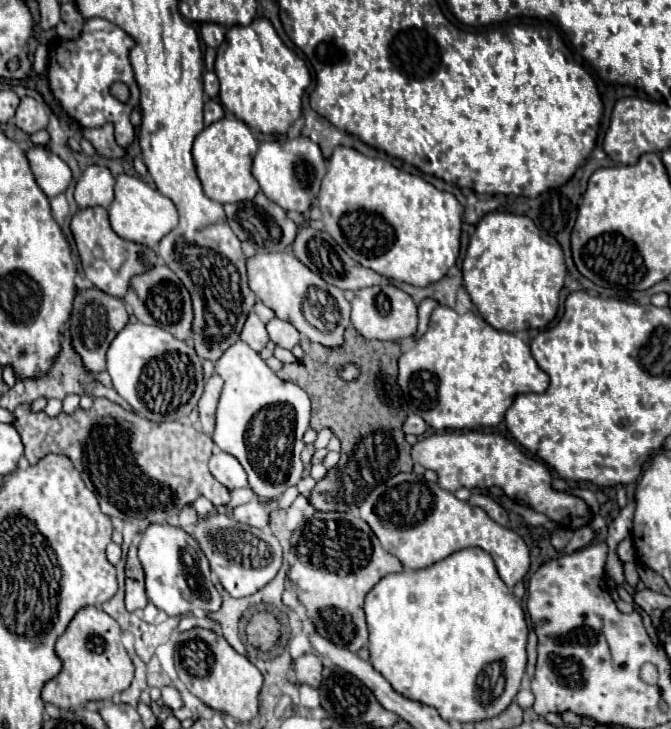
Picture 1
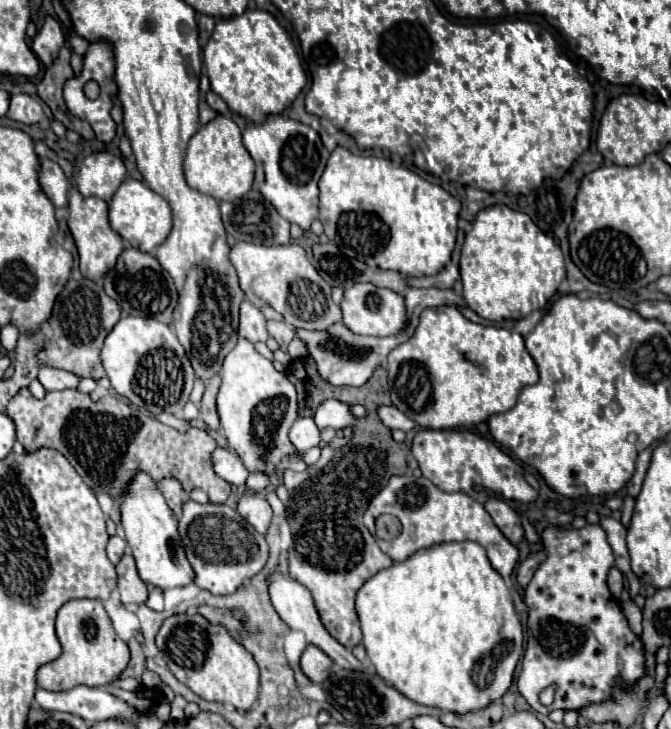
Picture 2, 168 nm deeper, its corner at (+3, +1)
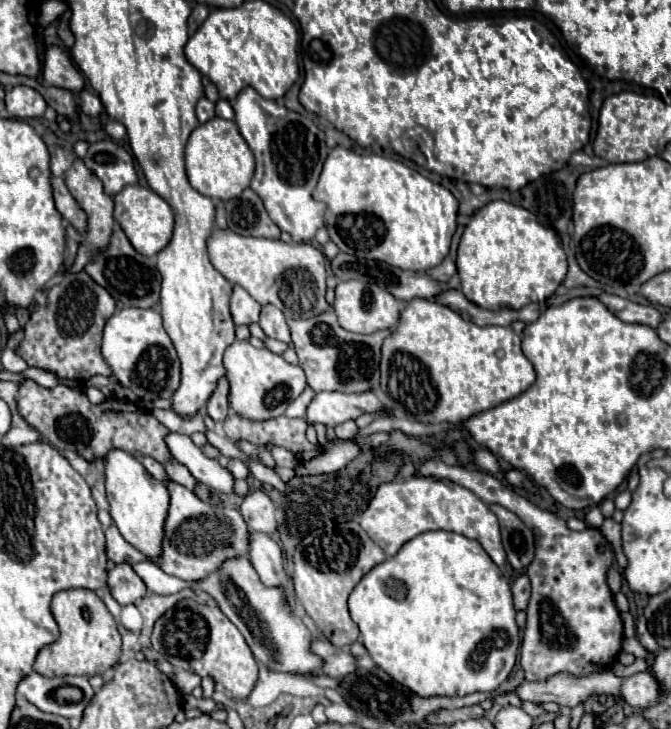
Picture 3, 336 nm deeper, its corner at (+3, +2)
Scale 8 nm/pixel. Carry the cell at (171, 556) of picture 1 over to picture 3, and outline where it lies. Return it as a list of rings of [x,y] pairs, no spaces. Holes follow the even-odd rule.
[[[115,448],[105,456],[105,490],[111,518],[119,528],[121,536],[133,546],[137,546],[137,550],[141,550],[143,554],[157,560],[161,552],[165,514],[169,508],[169,492],[165,490],[165,486],[155,480],[135,456]]]

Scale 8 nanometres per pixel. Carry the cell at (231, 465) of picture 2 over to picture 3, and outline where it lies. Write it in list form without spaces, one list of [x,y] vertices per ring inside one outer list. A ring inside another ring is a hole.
[[[219,456],[217,462],[221,466],[225,466],[235,478],[247,478],[249,476],[249,468],[241,462],[241,460],[235,460],[235,458],[227,458],[227,456]]]

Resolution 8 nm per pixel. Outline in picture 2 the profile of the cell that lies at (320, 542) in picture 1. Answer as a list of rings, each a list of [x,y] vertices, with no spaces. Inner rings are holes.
[[[333,519],[333,521],[313,521],[299,529],[295,535],[293,549],[289,553],[289,575],[307,585],[317,603],[317,613],[325,629],[347,649],[361,643],[359,617],[355,613],[355,595],[359,587],[371,579],[381,569],[393,565],[393,559],[385,555],[375,537],[361,521],[353,519]]]

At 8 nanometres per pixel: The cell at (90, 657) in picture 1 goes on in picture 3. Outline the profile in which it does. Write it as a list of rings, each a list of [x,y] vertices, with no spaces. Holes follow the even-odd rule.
[[[85,588],[61,590],[51,600],[51,612],[59,624],[59,638],[53,644],[47,644],[39,650],[33,670],[45,676],[93,676],[103,674],[121,656],[121,634],[117,622],[103,604],[103,600]]]

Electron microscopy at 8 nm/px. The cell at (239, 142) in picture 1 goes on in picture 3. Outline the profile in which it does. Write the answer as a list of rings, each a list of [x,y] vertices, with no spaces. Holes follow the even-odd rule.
[[[213,118],[205,124],[199,124],[191,132],[185,146],[185,168],[189,182],[197,192],[227,202],[237,198],[249,186],[255,170],[255,160],[235,122]]]

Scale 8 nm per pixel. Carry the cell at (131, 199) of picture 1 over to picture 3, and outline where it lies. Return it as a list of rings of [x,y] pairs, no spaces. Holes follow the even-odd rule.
[[[133,184],[125,186],[125,190],[121,190],[113,200],[115,200],[115,220],[121,224],[129,242],[139,254],[153,256],[169,244],[173,234],[173,210],[159,194],[139,184]]]

